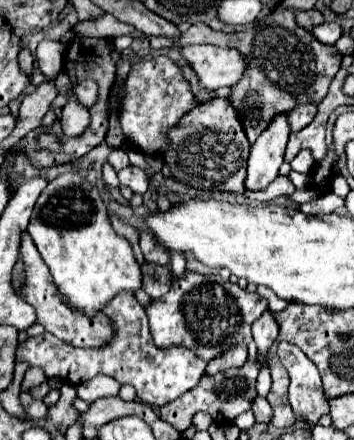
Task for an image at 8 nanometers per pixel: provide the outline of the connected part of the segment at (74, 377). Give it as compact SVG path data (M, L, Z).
M118 293L112 301L108 301L108 305L104 305L102 313L112 321L114 327L114 337L108 345L100 349L78 349L50 333L42 333L38 337L26 339L18 347L16 357L40 367L48 379L60 379L62 383L70 385L90 381L98 373L110 375L120 385L132 385L138 399L156 409L196 387L196 383L204 375L206 363L200 361L200 357L196 357L196 353L192 353L184 345L170 345L168 349L156 347L148 329L148 317L144 313L144 307L136 301L134 293Z

